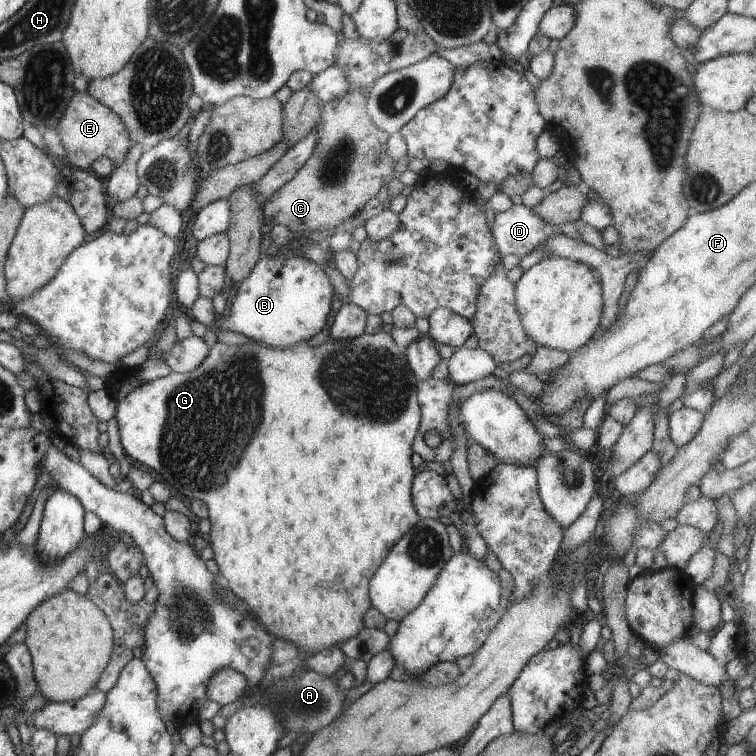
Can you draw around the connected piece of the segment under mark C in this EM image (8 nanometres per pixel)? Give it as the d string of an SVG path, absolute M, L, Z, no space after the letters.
M365 85L360 89L355 89L354 91L347 91L345 94L337 97L335 100L327 101L321 105L320 119L318 120L318 127L316 128L316 141L314 147L312 148L312 154L307 157L307 160L303 163L303 166L288 180L280 186L265 202L261 208L261 218L263 223L272 226L273 224L281 224L285 226L287 230L291 232L302 233L302 230L320 230L326 234L329 234L331 228L335 228L343 222L343 220L349 218L356 214L357 211L370 199L375 197L377 192L381 190L382 186L387 185L390 180L397 178L397 174L393 167L395 162L393 162L387 153L385 153L385 141L389 138L389 135L380 128L375 126L375 123L370 119L369 113L366 109L366 100L368 92L370 91L371 85Z

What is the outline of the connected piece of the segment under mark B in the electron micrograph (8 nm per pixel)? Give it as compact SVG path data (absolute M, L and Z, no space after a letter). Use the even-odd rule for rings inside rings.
M263 254L237 286L230 308L216 318L216 330L240 332L258 343L280 349L306 342L327 324L335 293L324 270L299 256Z

